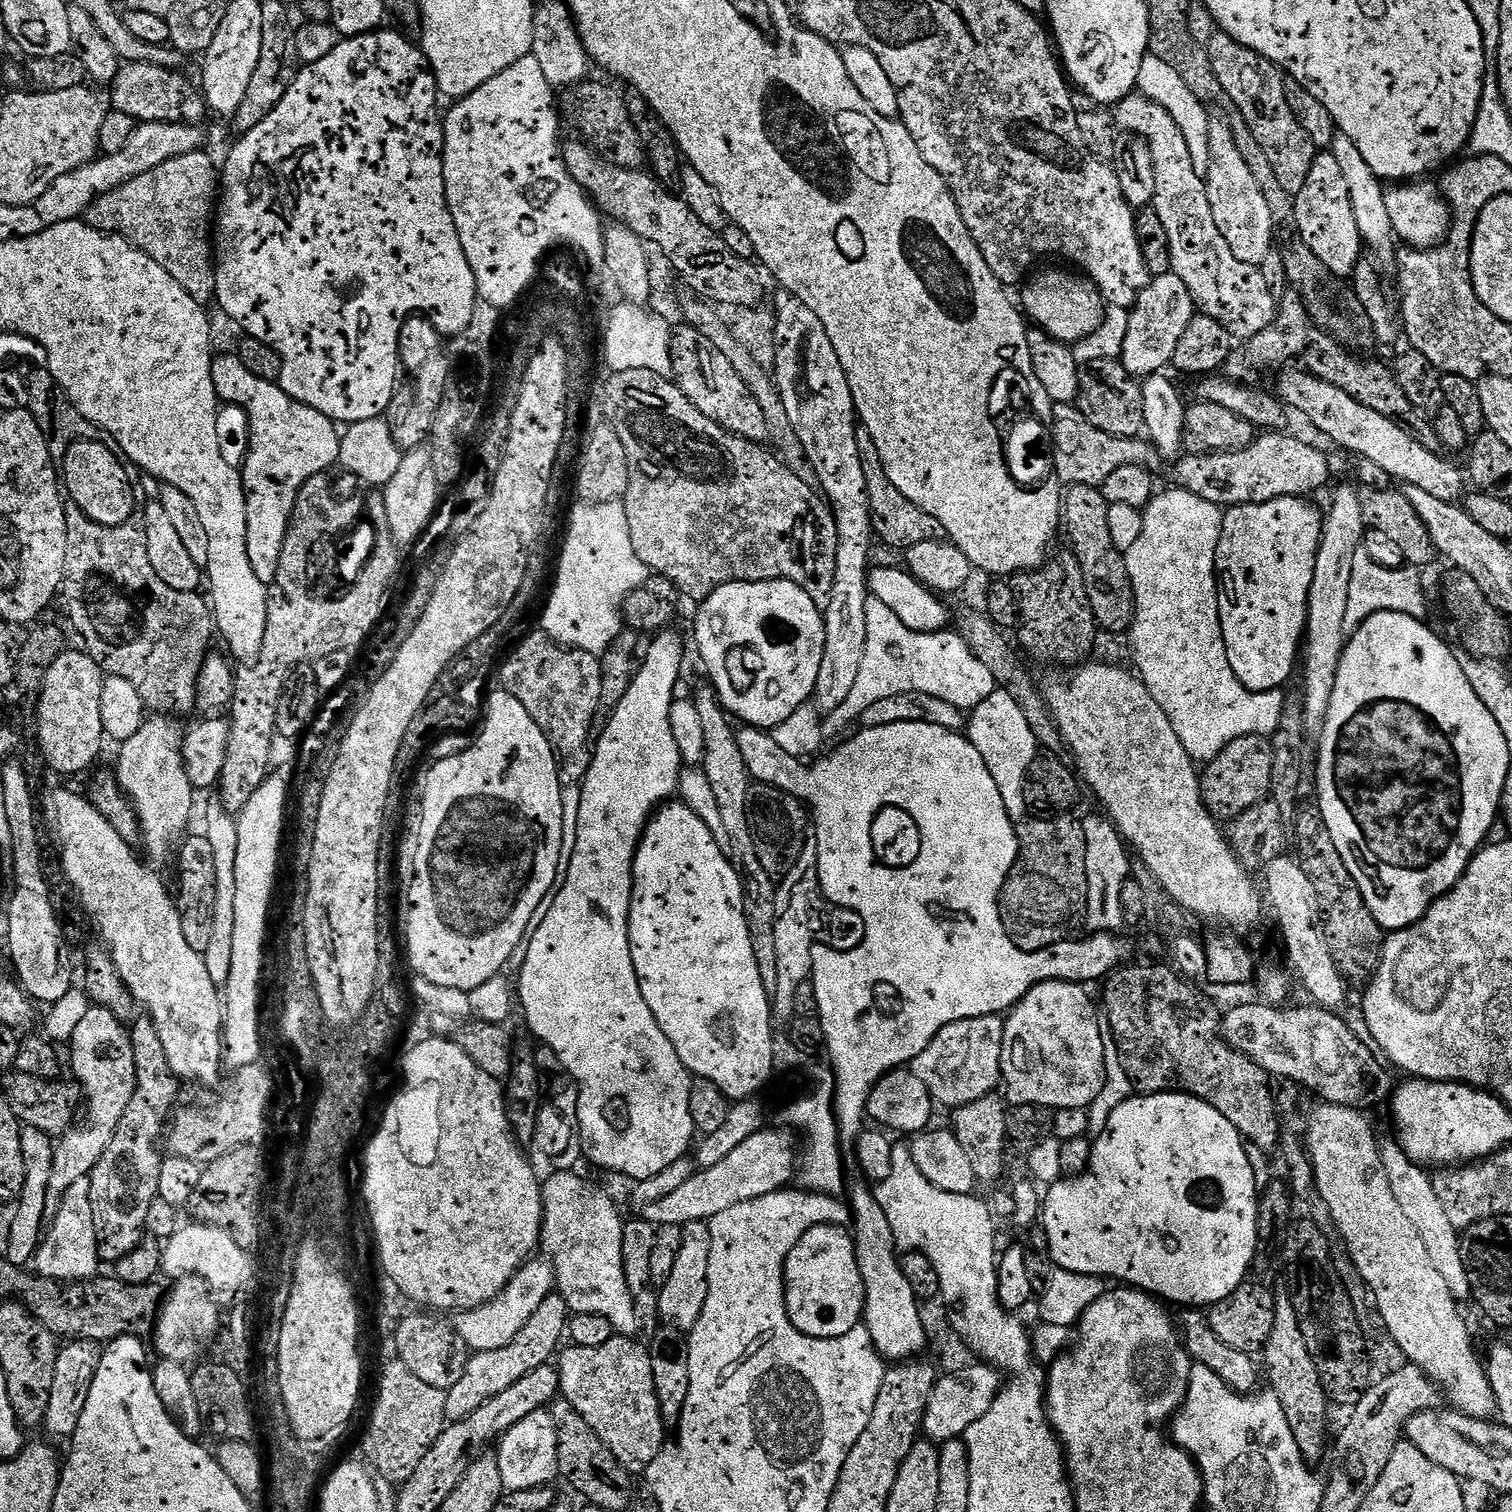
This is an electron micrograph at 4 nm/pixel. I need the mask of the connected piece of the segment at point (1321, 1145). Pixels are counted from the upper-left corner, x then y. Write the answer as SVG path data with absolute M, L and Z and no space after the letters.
M1317 1103L1317 1108L1312 1113L1307 1113L1307 1133L1306 1133L1306 1149L1309 1159L1312 1160L1314 1178L1317 1182L1317 1190L1322 1194L1322 1199L1330 1206L1333 1220L1337 1224L1338 1230L1345 1240L1346 1246L1349 1248L1350 1255L1353 1256L1354 1265L1358 1268L1358 1272L1365 1279L1366 1286L1374 1292L1377 1298L1377 1308L1384 1319L1384 1327L1387 1334L1392 1335L1394 1343L1400 1347L1400 1352L1404 1355L1403 1359L1409 1364L1416 1365L1432 1379L1442 1389L1443 1395L1446 1397L1447 1403L1451 1405L1455 1411L1465 1412L1467 1416L1473 1416L1479 1420L1486 1420L1497 1415L1496 1411L1496 1395L1488 1381L1488 1373L1485 1365L1476 1357L1476 1352L1472 1349L1472 1336L1468 1333L1468 1324L1464 1321L1464 1316L1460 1313L1461 1305L1450 1294L1450 1288L1446 1286L1446 1281L1442 1279L1442 1274L1438 1274L1438 1270L1434 1270L1434 1266L1430 1263L1430 1254L1426 1254L1426 1246L1422 1243L1422 1238L1418 1234L1418 1230L1414 1230L1414 1225L1410 1223L1410 1218L1406 1218L1406 1214L1402 1211L1402 1206L1398 1206L1398 1198L1394 1198L1394 1190L1390 1190L1390 1178L1386 1178L1386 1170L1382 1166L1382 1158L1380 1157L1380 1144L1376 1136L1372 1133L1372 1124L1367 1120L1365 1113L1359 1108L1343 1108L1337 1104Z

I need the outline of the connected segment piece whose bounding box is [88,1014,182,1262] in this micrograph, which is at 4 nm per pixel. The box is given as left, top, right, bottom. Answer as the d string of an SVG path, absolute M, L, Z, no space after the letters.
M147 1014L131 1026L131 1040L134 1046L136 1089L122 1122L118 1122L110 1146L98 1158L90 1182L90 1210L94 1210L94 1230L98 1234L98 1250L101 1261L121 1260L134 1246L138 1246L146 1235L146 1217L150 1206L159 1197L158 1174L161 1153L156 1153L156 1143L161 1143L166 1132L166 1118L173 1115L177 1107L176 1095L182 1081L174 1074L166 1058L157 1027Z

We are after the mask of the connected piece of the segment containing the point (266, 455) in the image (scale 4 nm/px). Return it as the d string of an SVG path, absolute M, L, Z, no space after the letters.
M217 355L212 361L212 377L217 401L237 404L248 415L248 457L242 464L244 497L246 498L246 554L250 554L250 566L258 574L258 582L271 586L278 574L278 562L282 558L282 546L286 542L288 523L298 498L298 490L314 474L328 472L331 464L335 465L340 458L340 440L334 434L332 420L318 410L290 398L277 381L258 378L250 374L240 361L239 355Z

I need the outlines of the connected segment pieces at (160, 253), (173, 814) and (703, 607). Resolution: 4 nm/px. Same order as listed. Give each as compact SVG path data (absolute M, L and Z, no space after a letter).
M201 150L174 158L138 178L126 181L121 188L99 196L89 206L86 222L99 232L129 240L135 248L154 258L154 262L158 262L158 266L162 266L162 270L166 270L166 274L170 274L170 278L174 278L174 282L178 282L178 286L182 286L190 298L208 306L213 303L216 294L214 240L210 229L214 224L214 205L218 200L218 164L206 153Z
M168 714L149 715L138 732L119 745L120 757L116 760L116 768L114 767L116 781L120 783L120 789L128 797L140 823L142 845L144 844L145 850L156 860L166 859L171 852L173 855L174 849L185 839L186 833L189 831L189 829L187 830L188 819L192 816L194 789L184 769L182 751L186 728L176 720L179 719Z
M767 580L766 582L730 582L721 584L699 605L700 613L696 616L696 648L700 651L700 656L704 659L704 668L708 671L707 679L716 690L724 711L731 714L737 721L745 725L761 730L771 730L777 728L790 714L794 714L803 704L809 703L813 699L818 682L818 670L822 666L822 650L826 650L826 630L824 629L824 613L814 606L814 598L789 580Z

